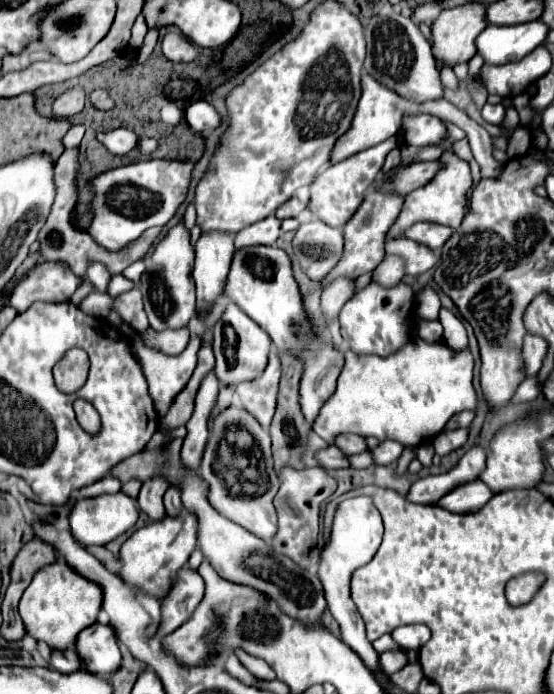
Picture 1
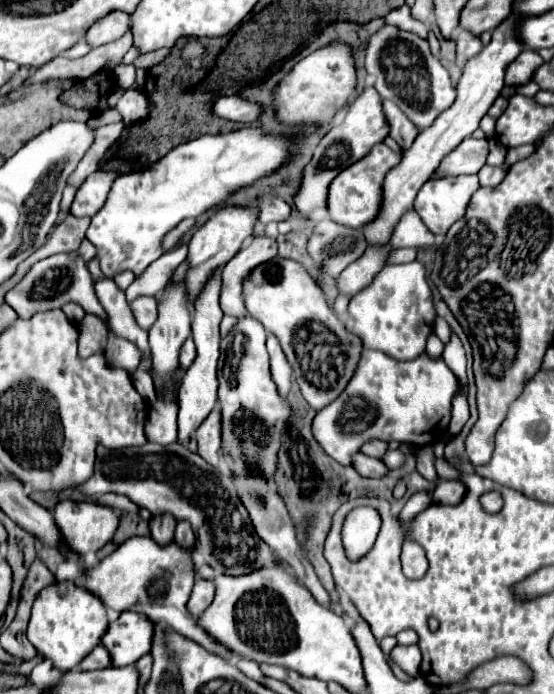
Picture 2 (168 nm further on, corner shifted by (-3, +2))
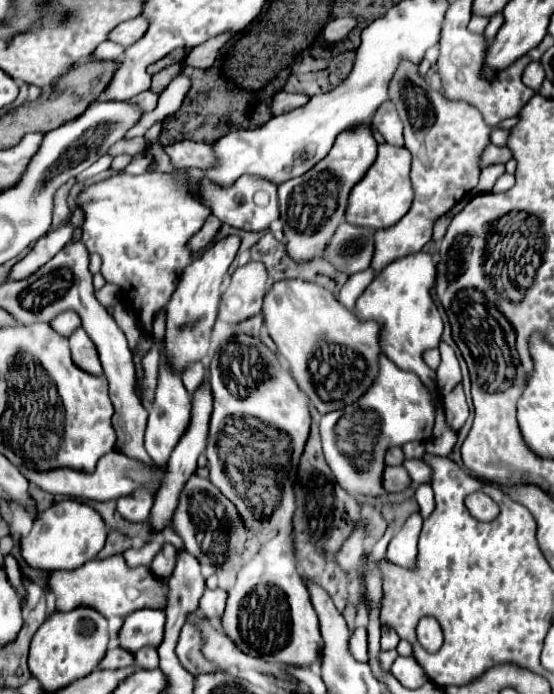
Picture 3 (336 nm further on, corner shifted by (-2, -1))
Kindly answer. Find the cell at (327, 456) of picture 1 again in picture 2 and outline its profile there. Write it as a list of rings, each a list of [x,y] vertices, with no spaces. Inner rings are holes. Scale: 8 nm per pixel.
[[[356,452],[356,454],[352,456],[352,466],[354,466],[362,476],[368,476],[368,478],[382,478],[382,476],[388,472],[388,468],[386,468],[378,458],[368,458],[368,456],[360,454],[360,452]]]

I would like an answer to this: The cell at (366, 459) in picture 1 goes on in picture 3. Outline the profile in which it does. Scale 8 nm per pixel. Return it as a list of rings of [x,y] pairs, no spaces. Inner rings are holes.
[[[407,459],[407,461],[403,463],[403,467],[409,471],[411,481],[413,481],[415,485],[431,483],[431,467],[425,463],[425,459]]]

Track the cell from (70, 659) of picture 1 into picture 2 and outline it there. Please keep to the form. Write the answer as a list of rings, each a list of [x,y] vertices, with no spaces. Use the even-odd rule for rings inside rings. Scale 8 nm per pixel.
[[[96,646],[86,658],[84,662],[80,662],[80,670],[82,671],[93,671],[98,669],[108,668],[110,666],[110,656],[106,652],[104,646]]]

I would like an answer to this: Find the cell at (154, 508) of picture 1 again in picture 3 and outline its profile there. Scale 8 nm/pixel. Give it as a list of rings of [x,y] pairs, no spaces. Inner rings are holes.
[[[165,543],[163,545],[163,549],[161,549],[161,553],[155,557],[155,561],[151,563],[151,569],[153,569],[153,573],[155,573],[155,577],[171,577],[171,573],[173,573],[173,569],[175,569],[175,547],[173,545],[169,545],[169,543]]]

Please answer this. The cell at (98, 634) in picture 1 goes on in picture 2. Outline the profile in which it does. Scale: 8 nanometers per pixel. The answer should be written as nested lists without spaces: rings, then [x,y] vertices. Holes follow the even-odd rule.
[[[122,612],[116,622],[110,622],[102,636],[102,646],[112,658],[112,666],[128,666],[150,652],[152,622],[136,612]]]

